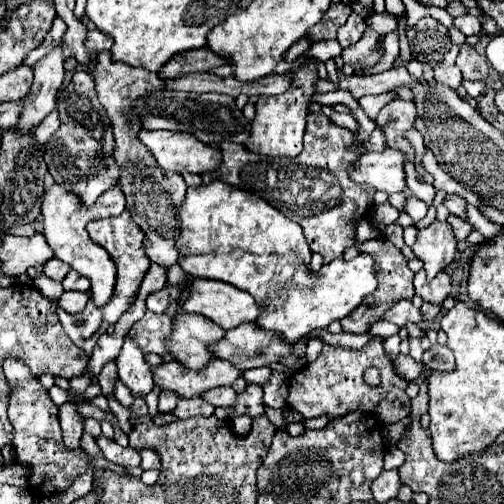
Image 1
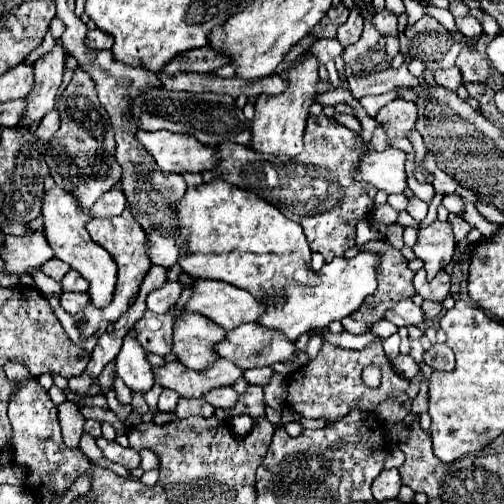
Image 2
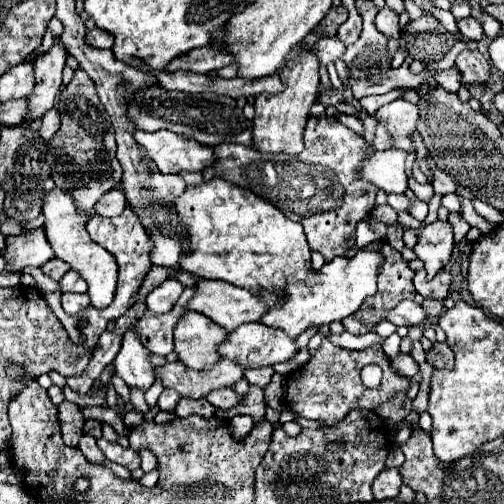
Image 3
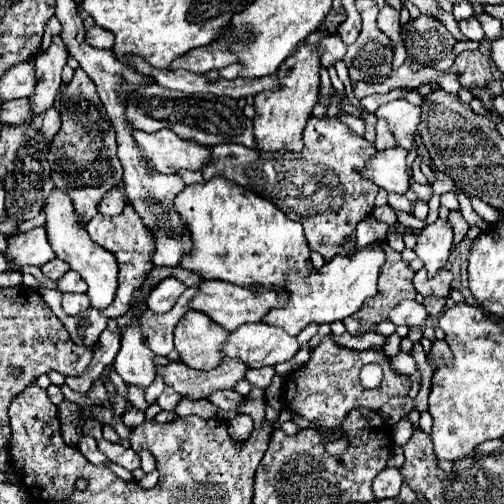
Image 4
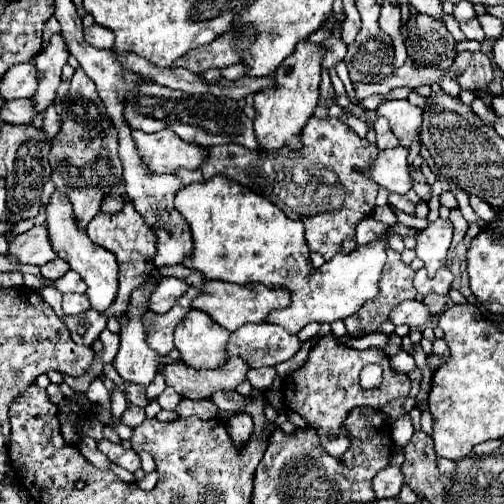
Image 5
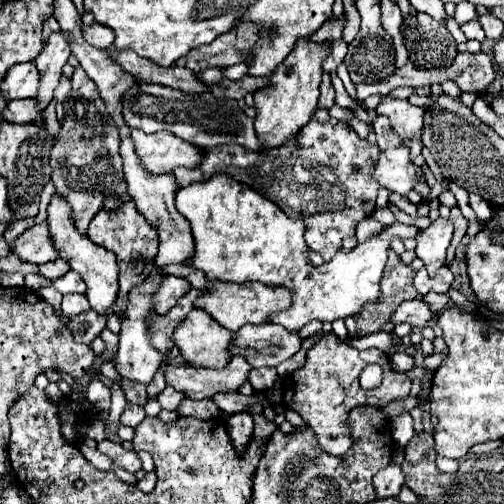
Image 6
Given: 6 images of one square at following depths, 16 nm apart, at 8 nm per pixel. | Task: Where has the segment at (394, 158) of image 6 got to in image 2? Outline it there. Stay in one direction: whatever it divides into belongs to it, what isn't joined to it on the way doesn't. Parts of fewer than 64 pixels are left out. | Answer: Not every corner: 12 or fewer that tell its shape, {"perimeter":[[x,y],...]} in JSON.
{"perimeter":[[406,154],[362,156],[354,180],[386,194],[404,192]]}

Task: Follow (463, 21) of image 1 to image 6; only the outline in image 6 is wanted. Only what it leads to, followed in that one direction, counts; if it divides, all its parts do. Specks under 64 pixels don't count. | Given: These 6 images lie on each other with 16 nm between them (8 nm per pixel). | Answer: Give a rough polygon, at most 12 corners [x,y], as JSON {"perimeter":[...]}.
{"perimeter":[[478,20],[460,26],[468,40],[484,42],[484,30]]}

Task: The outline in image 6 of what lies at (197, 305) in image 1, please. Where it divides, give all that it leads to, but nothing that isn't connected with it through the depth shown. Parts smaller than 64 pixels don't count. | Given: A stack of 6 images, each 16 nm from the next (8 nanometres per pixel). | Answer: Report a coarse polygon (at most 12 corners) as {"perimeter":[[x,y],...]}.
{"perimeter":[[208,282],[194,308],[236,332],[292,304],[286,288]]}

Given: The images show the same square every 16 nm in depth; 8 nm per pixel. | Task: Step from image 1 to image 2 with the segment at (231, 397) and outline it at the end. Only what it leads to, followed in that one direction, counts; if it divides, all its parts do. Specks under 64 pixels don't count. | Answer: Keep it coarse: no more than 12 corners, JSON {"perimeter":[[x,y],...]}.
{"perimeter":[[232,386],[214,388],[204,394],[212,406],[232,408],[238,394]]}

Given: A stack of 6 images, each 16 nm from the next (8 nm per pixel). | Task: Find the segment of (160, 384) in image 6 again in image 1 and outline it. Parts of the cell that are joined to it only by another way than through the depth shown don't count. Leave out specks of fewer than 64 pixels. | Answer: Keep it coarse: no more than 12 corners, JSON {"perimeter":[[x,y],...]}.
{"perimeter":[[155,385],[144,397],[152,419],[159,413],[158,399],[162,390]]}

